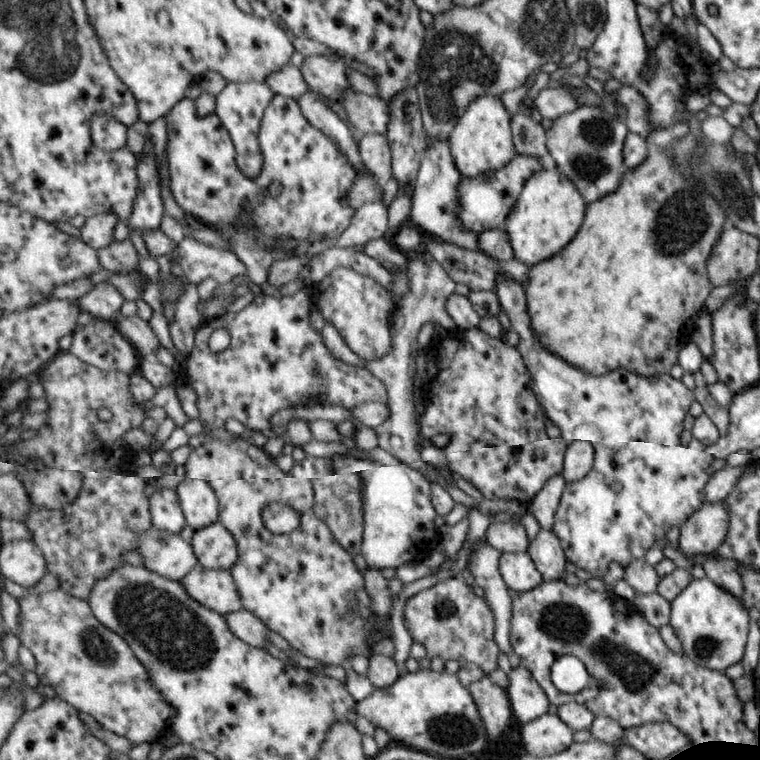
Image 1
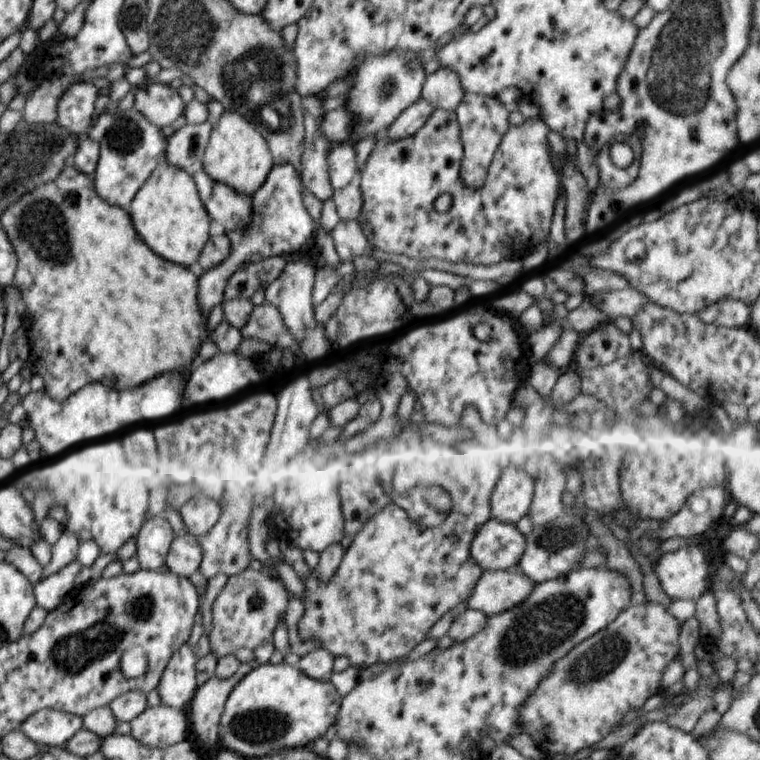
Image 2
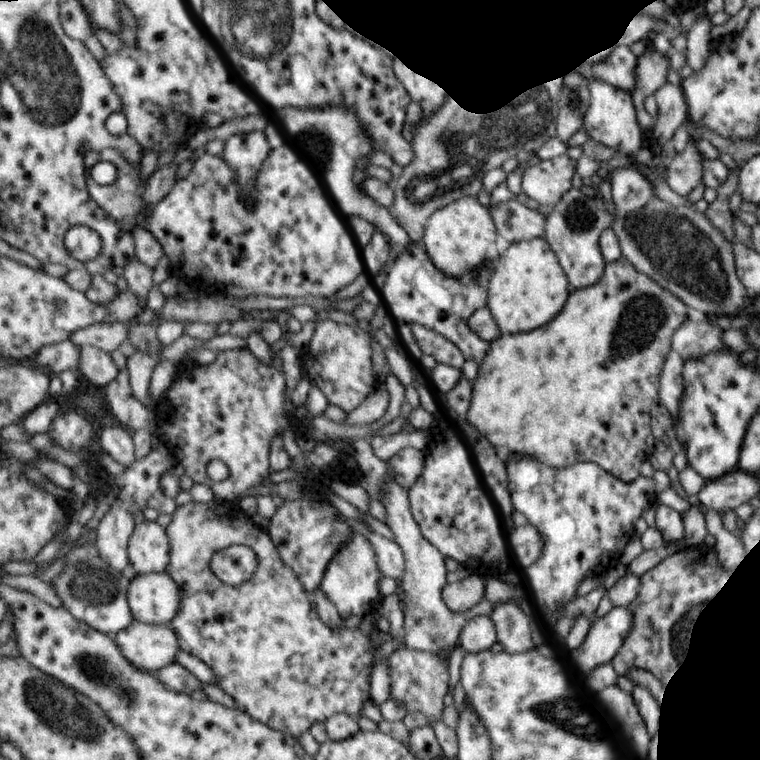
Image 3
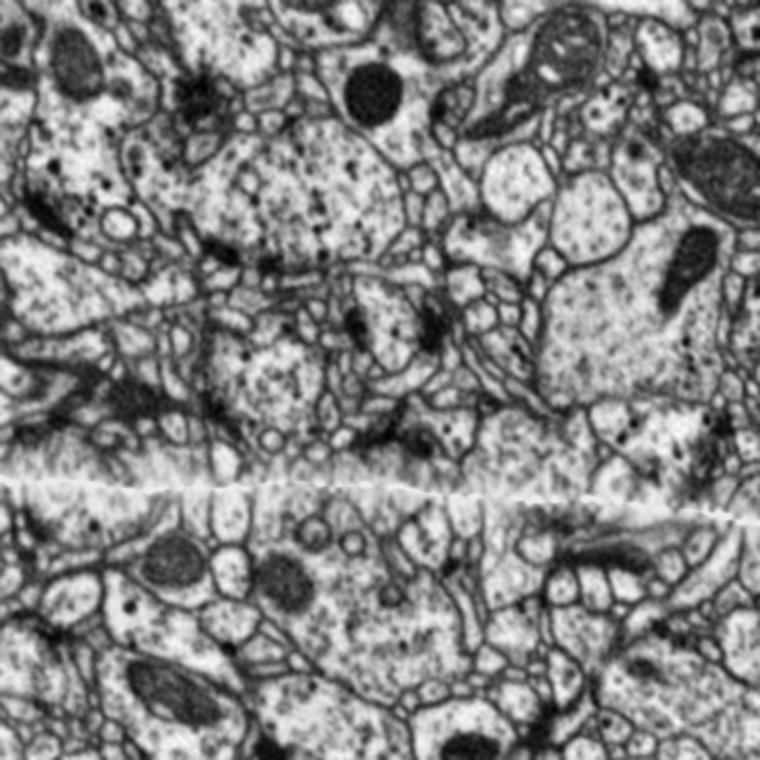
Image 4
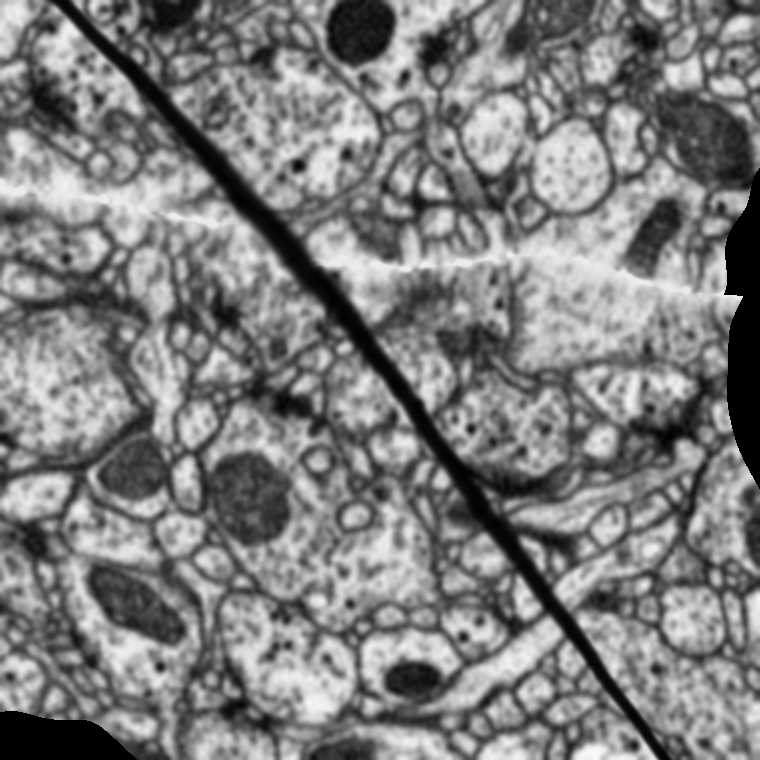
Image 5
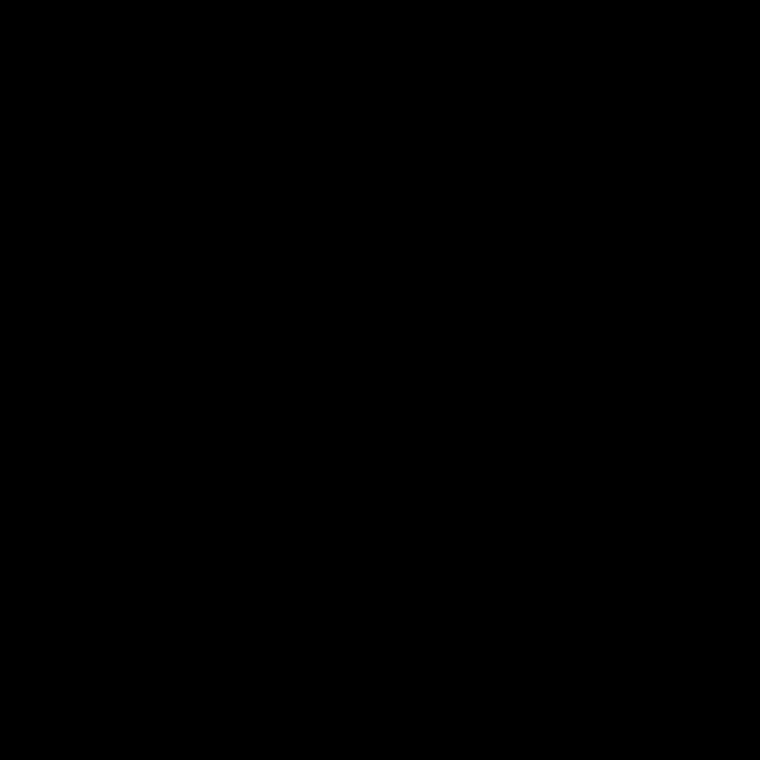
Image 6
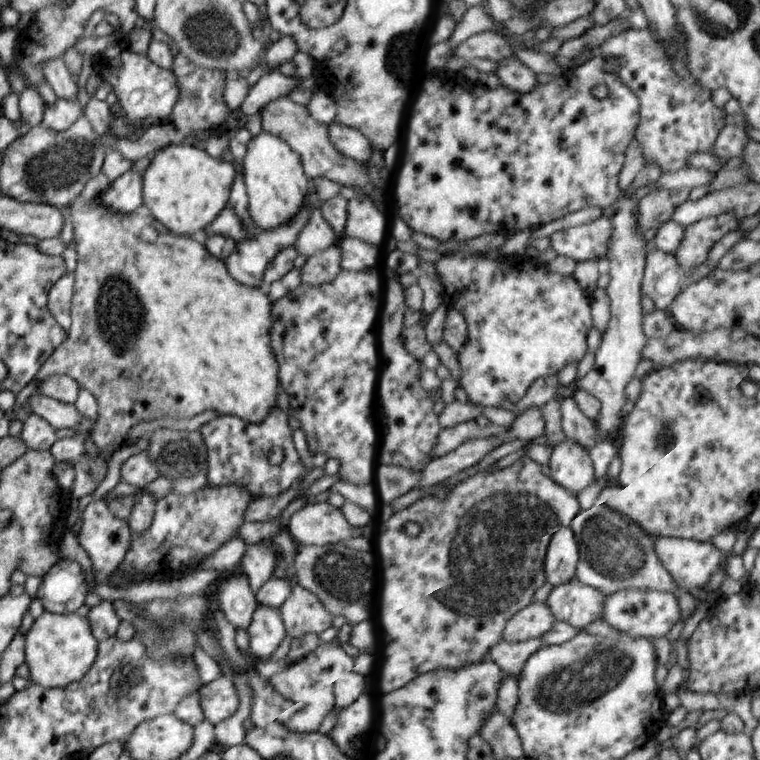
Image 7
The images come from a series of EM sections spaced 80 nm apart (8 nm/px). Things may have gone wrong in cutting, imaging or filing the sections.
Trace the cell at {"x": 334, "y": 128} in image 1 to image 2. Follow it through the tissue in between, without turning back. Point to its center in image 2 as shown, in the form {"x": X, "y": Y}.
{"x": 414, "y": 116}

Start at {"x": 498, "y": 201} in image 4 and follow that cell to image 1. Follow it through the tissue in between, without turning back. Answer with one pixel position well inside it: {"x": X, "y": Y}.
{"x": 483, "y": 142}

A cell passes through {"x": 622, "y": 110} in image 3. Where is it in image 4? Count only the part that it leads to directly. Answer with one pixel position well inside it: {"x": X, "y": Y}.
{"x": 661, "y": 49}

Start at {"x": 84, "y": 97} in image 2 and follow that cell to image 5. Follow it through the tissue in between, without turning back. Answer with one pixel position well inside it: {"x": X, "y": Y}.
{"x": 684, "y": 76}

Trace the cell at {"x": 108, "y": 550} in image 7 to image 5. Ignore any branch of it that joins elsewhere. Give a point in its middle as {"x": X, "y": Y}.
{"x": 648, "y": 512}

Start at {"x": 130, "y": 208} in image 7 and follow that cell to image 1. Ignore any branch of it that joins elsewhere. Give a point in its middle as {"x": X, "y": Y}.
{"x": 587, "y": 145}

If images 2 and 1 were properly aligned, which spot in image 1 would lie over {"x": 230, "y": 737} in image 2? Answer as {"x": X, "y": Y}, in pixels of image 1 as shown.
{"x": 474, "y": 743}

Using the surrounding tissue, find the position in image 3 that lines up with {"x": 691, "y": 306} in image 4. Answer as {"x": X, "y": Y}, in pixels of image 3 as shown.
{"x": 629, "y": 379}

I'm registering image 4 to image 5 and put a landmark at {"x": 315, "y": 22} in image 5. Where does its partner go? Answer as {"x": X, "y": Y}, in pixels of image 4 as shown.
{"x": 335, "y": 86}

